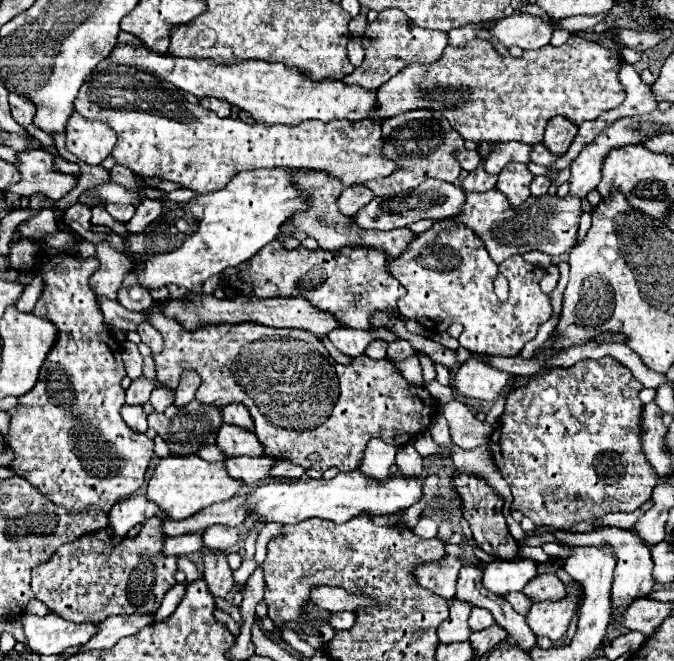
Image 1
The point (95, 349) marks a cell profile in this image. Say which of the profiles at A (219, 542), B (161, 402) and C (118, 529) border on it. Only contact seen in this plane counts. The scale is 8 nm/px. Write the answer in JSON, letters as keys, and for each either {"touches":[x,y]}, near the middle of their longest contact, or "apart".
{"A":"apart","B":"apart","C":{"touches":[119,500]}}

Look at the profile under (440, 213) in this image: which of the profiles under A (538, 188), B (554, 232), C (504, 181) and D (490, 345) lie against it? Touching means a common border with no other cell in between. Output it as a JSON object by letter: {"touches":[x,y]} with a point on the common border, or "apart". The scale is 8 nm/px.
{"A":"apart","B":{"touches":[461,205]},"C":"apart","D":{"touches":[442,219]}}

